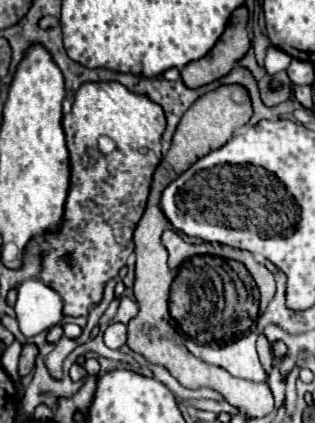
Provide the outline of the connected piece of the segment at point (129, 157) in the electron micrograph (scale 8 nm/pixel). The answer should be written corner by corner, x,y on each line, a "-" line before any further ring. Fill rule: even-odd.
112,81
112,83
84,83
76,91
72,111
64,117
62,125
64,125
64,133
66,133
68,151
70,151
72,179
70,179
70,191
68,191
68,199
64,205
64,217
62,217
60,229
44,235
46,241
50,243
50,249
44,251
43,254
40,281
62,297
64,315
80,317
80,315
88,315
90,307
102,299
104,285
118,275
118,271
126,265
126,259
134,251
132,233
144,213
152,173
162,159
160,137
166,129
166,119
164,119
164,111
160,105
152,103
144,95
128,91
124,85
-
100,135
108,135
116,143
114,153
102,155
98,151

